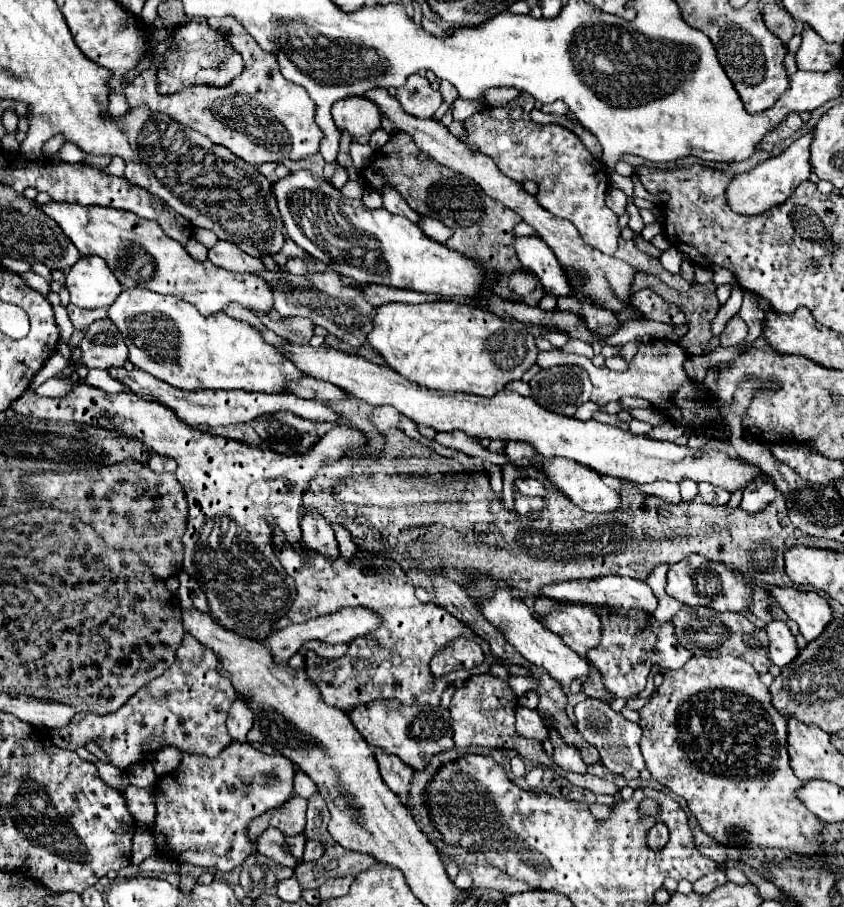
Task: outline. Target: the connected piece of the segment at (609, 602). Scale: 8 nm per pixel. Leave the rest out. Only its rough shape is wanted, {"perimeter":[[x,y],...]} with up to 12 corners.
{"perimeter":[[626,576],[578,578],[542,586],[516,600],[636,608],[652,614],[652,590]]}

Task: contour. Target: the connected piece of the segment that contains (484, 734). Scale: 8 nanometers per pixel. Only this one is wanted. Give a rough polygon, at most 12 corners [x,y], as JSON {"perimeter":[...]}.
{"perimeter":[[472,676],[450,702],[454,744],[508,748],[570,784],[616,796],[614,782],[566,772],[518,736],[506,680]]}

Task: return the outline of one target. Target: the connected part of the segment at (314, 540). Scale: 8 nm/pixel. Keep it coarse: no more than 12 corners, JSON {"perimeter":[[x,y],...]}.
{"perimeter":[[306,510],[302,542],[330,560],[338,558],[334,530],[318,512]]}

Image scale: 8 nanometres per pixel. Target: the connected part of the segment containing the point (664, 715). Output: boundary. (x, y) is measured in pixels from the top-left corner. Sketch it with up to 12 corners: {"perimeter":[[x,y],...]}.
{"perimeter":[[734,656],[664,670],[652,780],[734,848],[826,856],[788,720]]}

